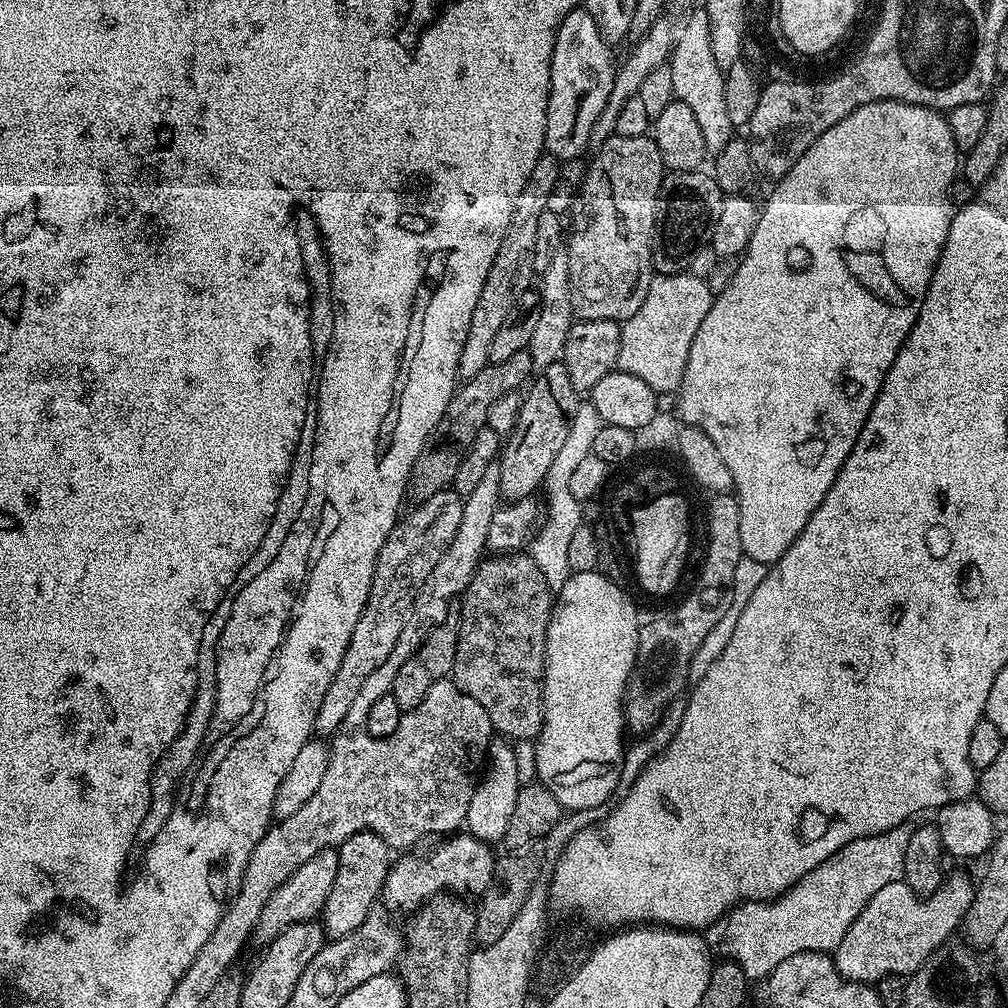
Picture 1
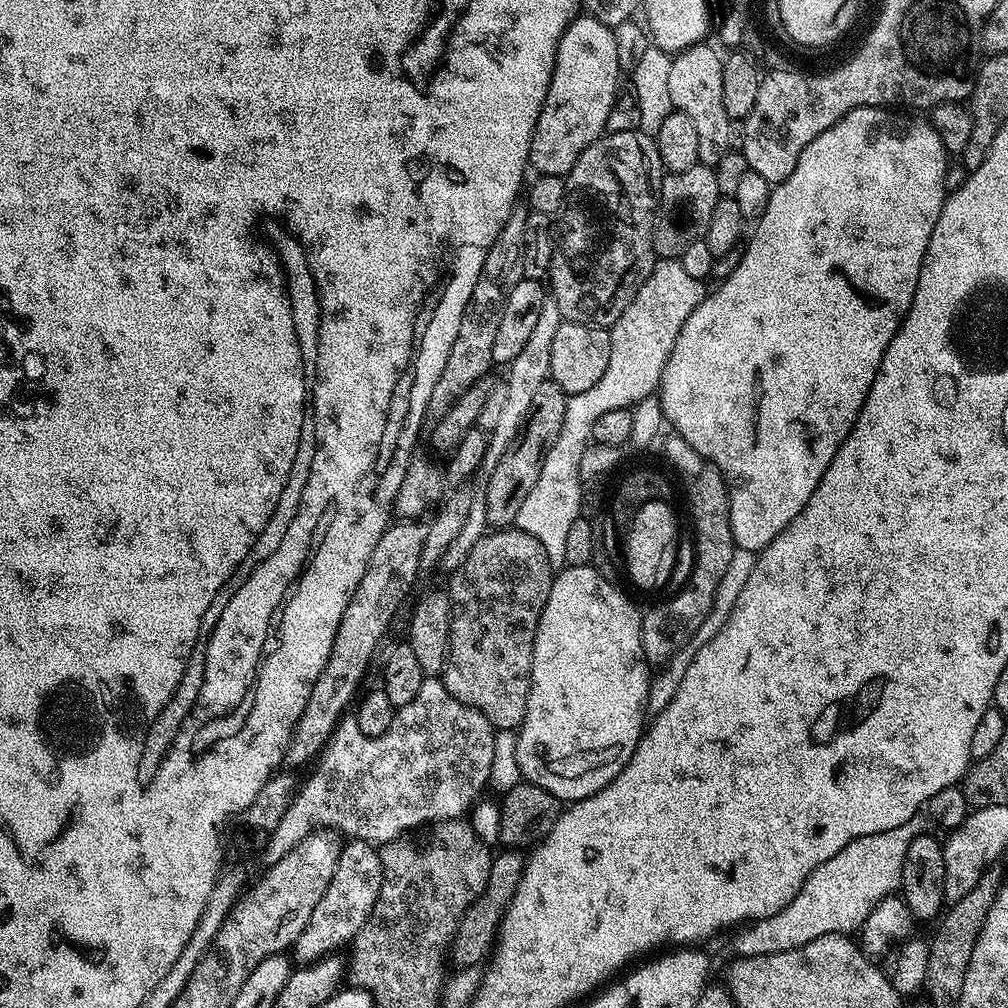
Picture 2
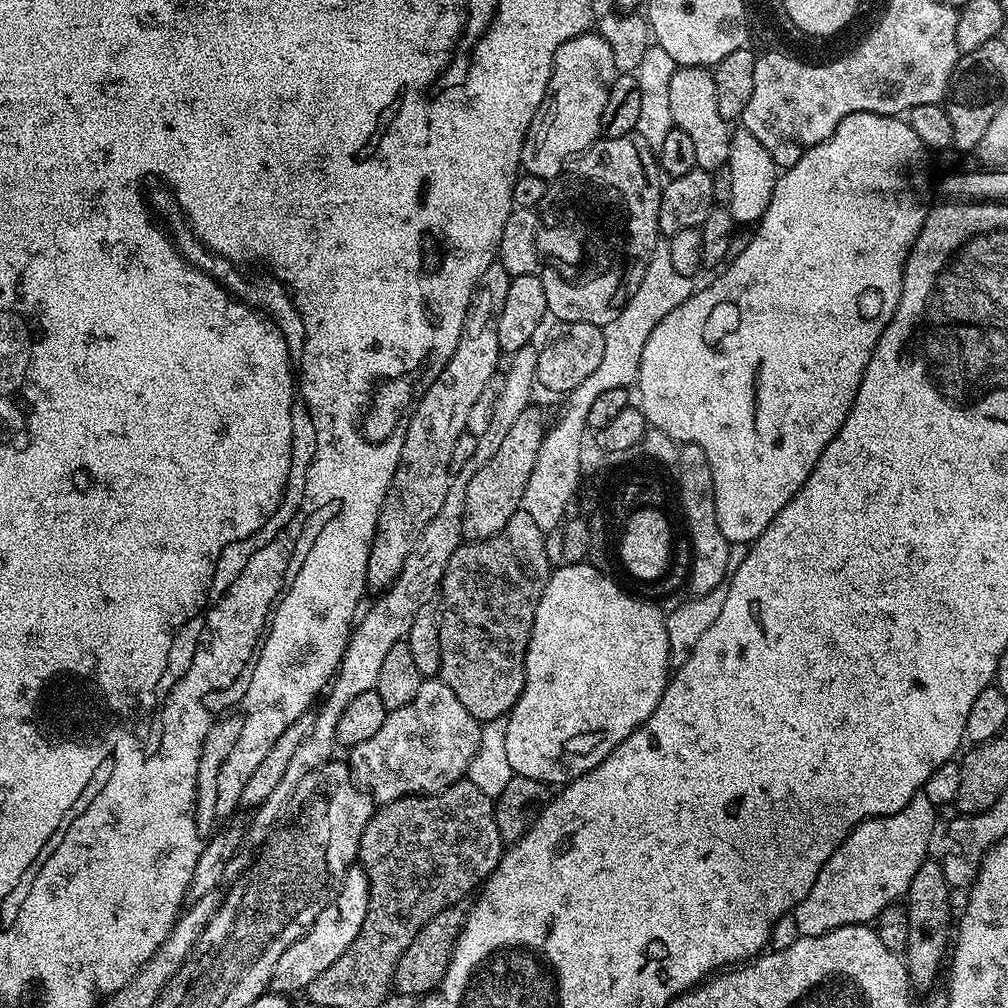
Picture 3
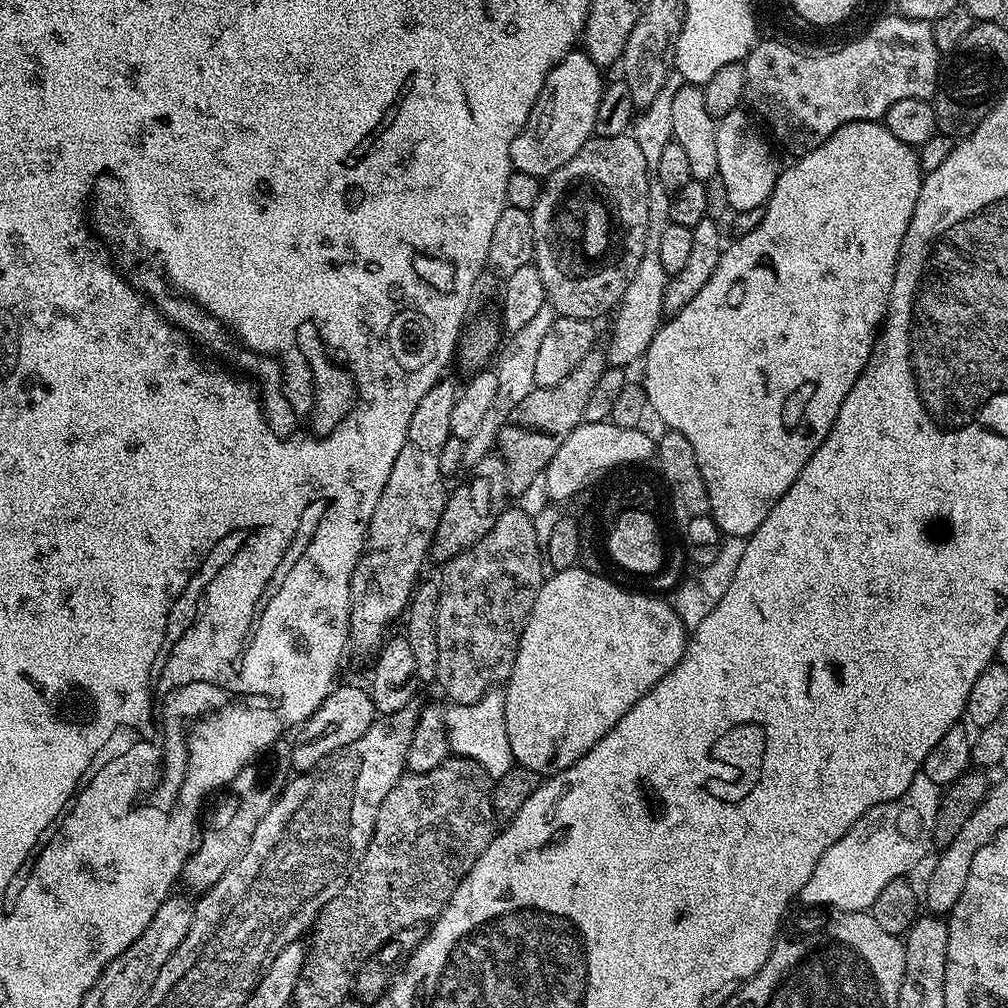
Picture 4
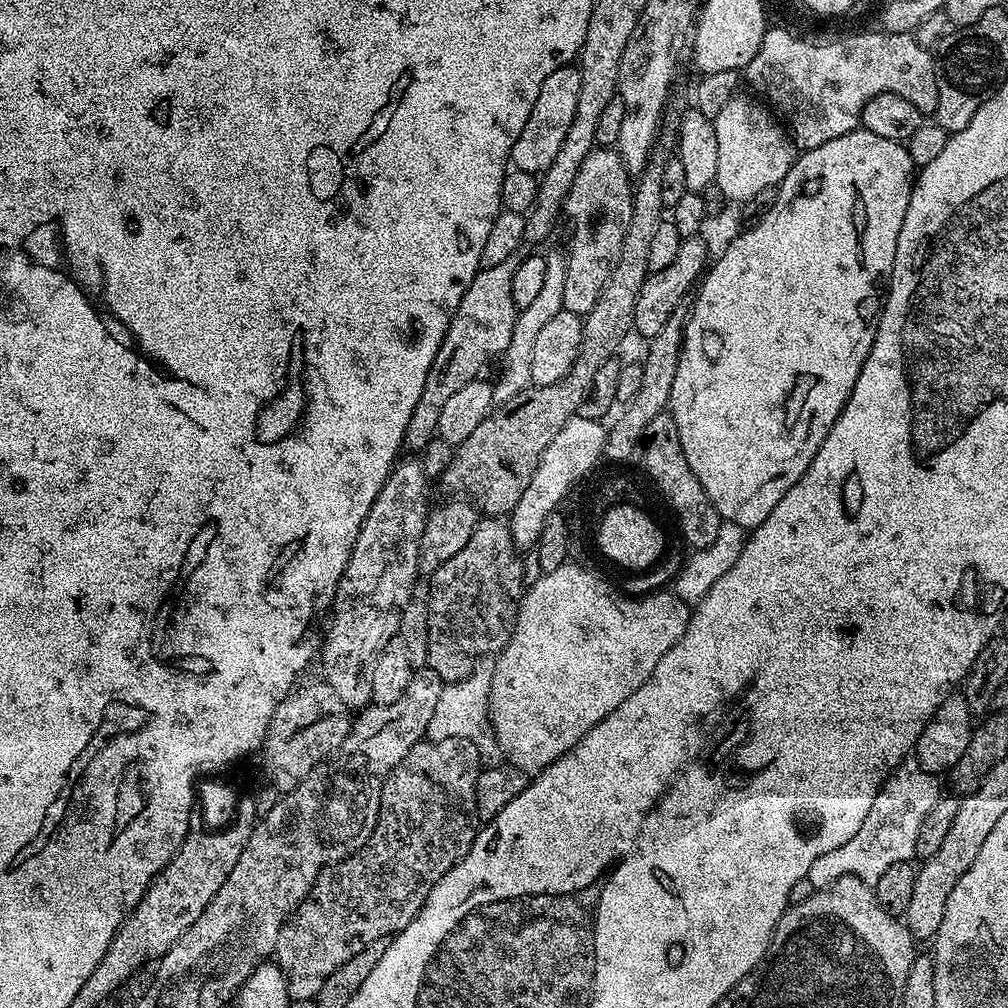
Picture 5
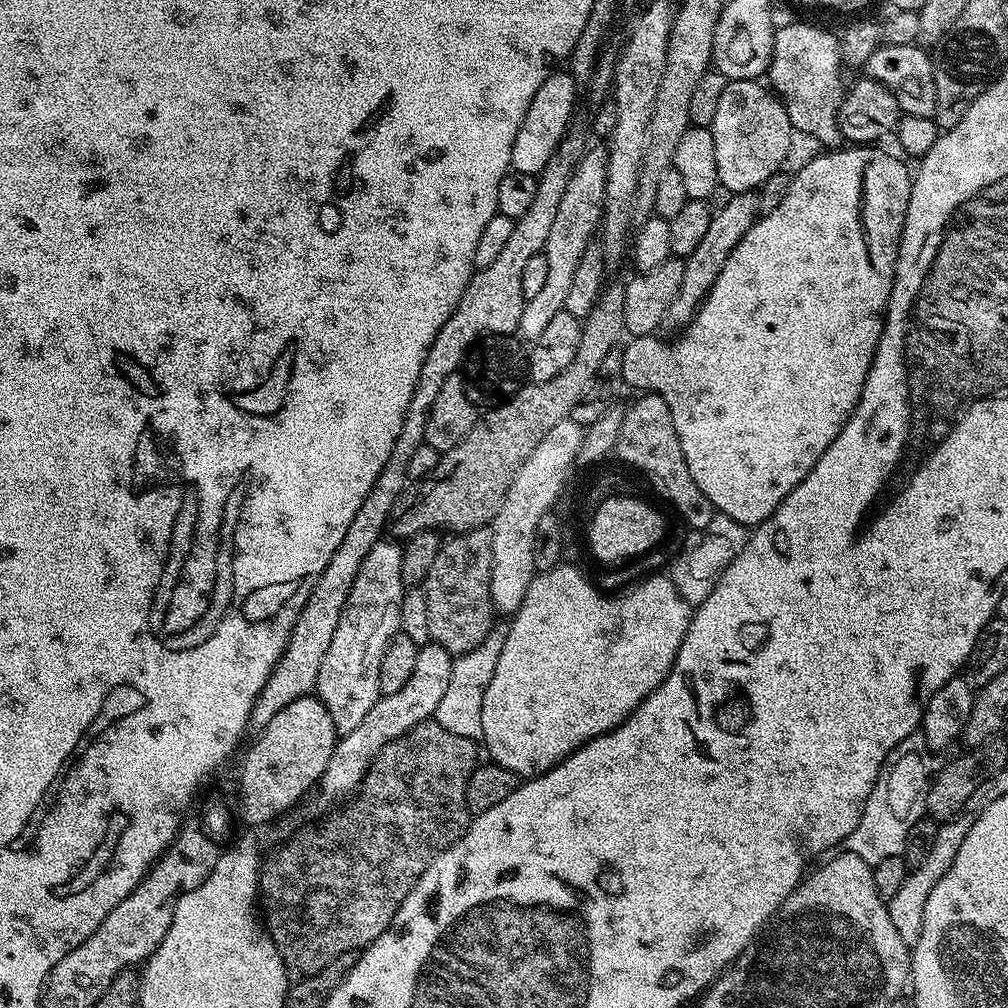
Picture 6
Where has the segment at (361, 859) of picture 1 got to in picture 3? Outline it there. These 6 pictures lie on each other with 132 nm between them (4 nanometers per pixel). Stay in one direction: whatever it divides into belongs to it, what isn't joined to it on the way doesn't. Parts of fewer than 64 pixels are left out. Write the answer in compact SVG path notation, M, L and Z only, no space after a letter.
M353 866L348 869L346 878L330 906L326 906L326 910L322 910L322 914L314 918L306 934L302 934L302 938L298 938L286 950L282 950L282 958L274 962L271 991L281 994L303 993L310 986L310 982L314 982L314 978L322 974L322 970L334 966L334 962L338 962L338 958L342 958L342 954L350 950L354 938L358 938L358 930L362 930L362 922L366 922L366 910L369 906L368 876L363 868Z

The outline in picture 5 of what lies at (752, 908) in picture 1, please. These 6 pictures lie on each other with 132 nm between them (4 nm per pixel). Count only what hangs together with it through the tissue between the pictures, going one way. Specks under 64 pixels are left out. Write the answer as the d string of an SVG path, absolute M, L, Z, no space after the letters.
M915 758L901 762L888 780L878 790L874 798L874 806L870 806L870 814L866 814L866 822L862 822L858 834L850 838L850 842L830 850L830 854L822 854L814 858L814 866L810 866L807 883L819 890L830 886L838 878L853 876L862 882L875 886L878 878L890 870L898 862L909 862L915 857L914 838L918 838L918 826L930 806L942 795L940 780L934 773L928 773Z

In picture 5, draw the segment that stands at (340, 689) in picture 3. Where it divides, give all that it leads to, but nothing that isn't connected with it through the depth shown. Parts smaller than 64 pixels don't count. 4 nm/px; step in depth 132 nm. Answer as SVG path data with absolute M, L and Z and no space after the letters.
M547 253L546 279L539 292L537 300L532 301L531 306L519 309L514 322L514 334L510 334L510 346L506 346L500 368L500 377L492 384L492 399L497 405L510 402L514 394L522 394L532 384L530 369L533 360L534 341L538 339L538 333L544 329L554 314L564 311L564 295L566 294L566 266L564 265L565 253Z

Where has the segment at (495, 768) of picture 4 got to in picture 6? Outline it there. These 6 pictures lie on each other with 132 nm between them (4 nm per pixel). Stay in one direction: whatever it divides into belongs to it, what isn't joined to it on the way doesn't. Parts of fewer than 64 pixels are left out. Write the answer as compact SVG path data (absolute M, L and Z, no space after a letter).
M493 626L486 638L482 638L482 642L474 646L474 650L453 659L450 686L446 686L442 702L438 702L438 710L434 717L436 723L446 726L446 730L451 730L454 734L462 734L462 738L483 741L482 698L486 698L486 686L490 686L490 678L494 678L494 666L498 666L498 658L502 655L507 633L507 627Z

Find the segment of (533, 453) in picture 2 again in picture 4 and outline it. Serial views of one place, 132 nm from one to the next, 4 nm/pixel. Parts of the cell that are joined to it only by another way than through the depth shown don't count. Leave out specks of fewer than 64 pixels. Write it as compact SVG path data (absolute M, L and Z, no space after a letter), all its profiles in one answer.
M492 454L487 457L486 462L475 465L473 474L469 480L461 479L456 489L447 493L442 518L438 522L438 530L432 536L432 546L430 549L431 559L443 562L462 554L478 538L482 538L498 522L498 518L504 512L506 501L509 499L508 473L506 465L499 455Z

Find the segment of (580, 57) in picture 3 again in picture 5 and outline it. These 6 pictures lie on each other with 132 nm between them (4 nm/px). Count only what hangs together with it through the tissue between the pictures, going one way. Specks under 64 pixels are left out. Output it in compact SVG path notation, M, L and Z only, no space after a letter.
M576 66L554 70L554 74L550 74L550 78L542 82L534 110L530 110L530 118L526 118L526 126L522 126L522 134L518 134L518 142L514 142L512 147L511 167L542 174L550 166L550 162L554 162L554 157L558 155L558 149L566 138L566 130L570 130L570 122L574 122L578 90L582 90L582 78L580 69Z

